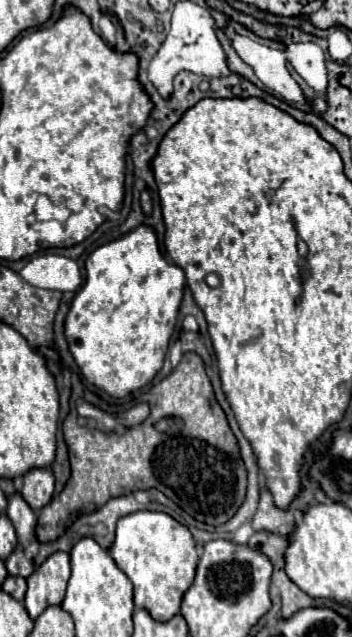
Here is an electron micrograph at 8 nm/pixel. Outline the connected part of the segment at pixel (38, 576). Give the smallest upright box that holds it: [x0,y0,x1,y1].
[23,552,69,620]

